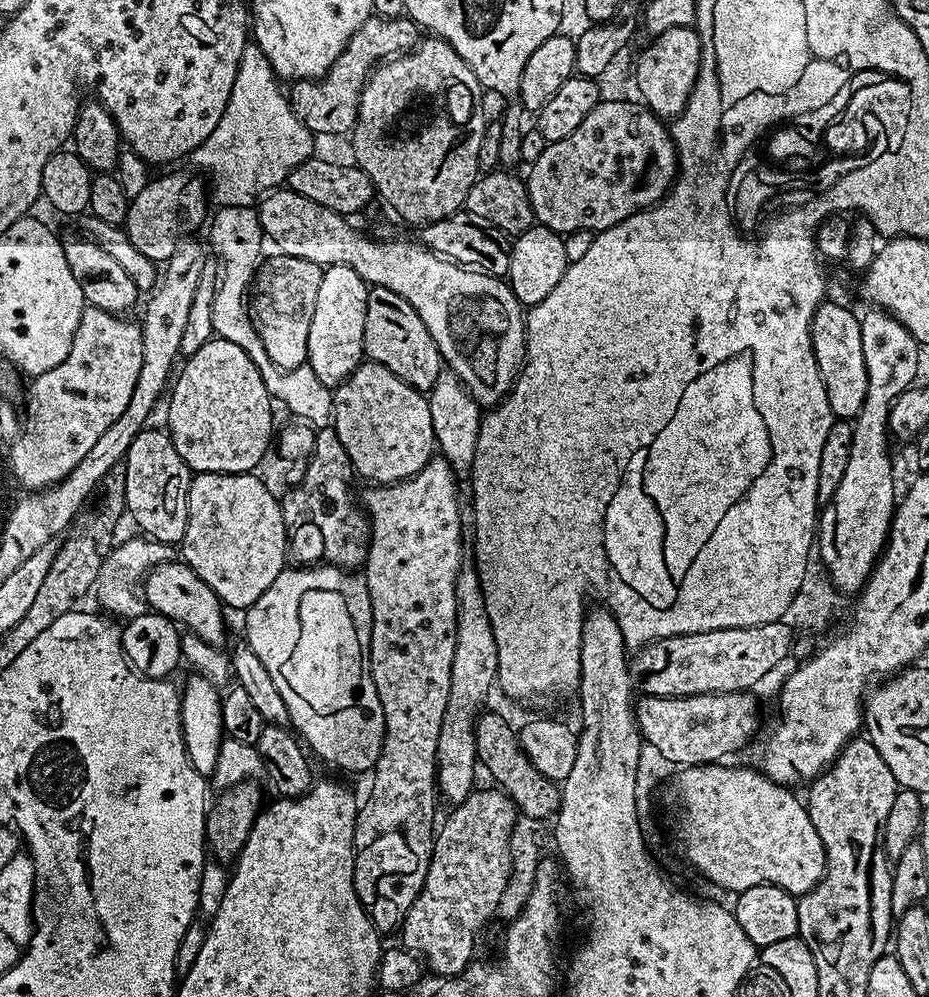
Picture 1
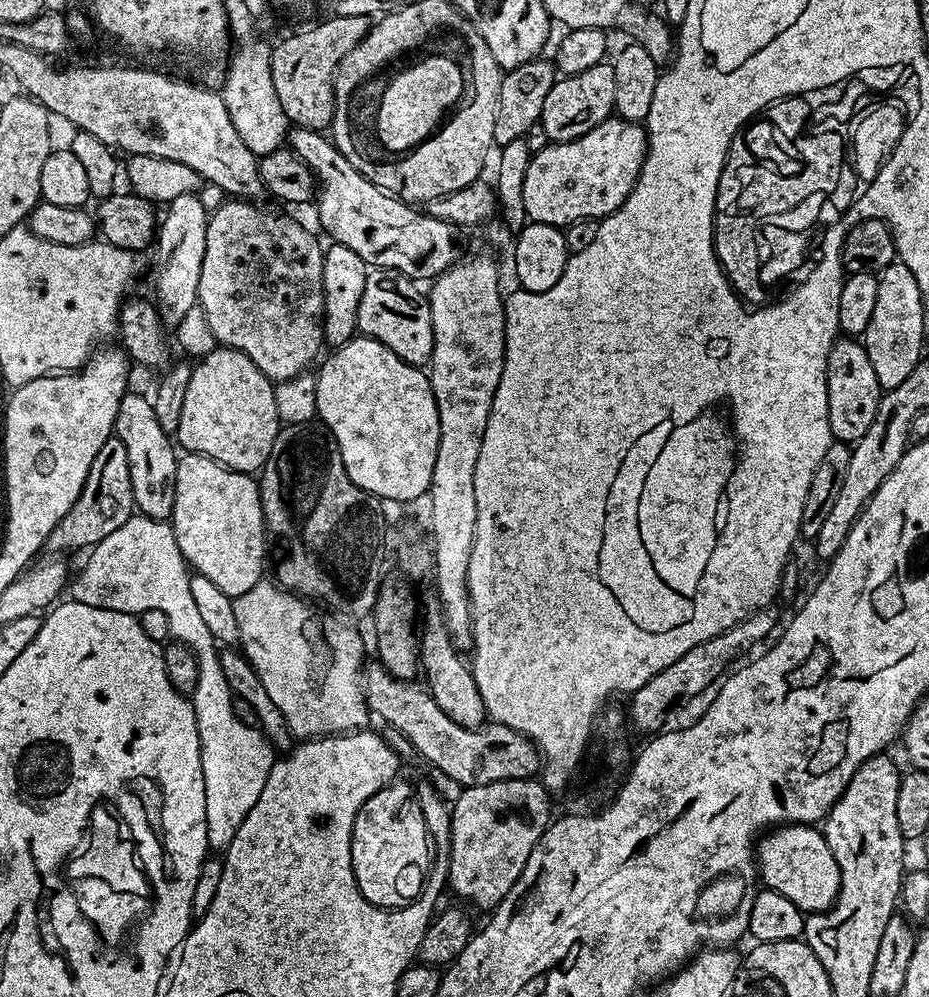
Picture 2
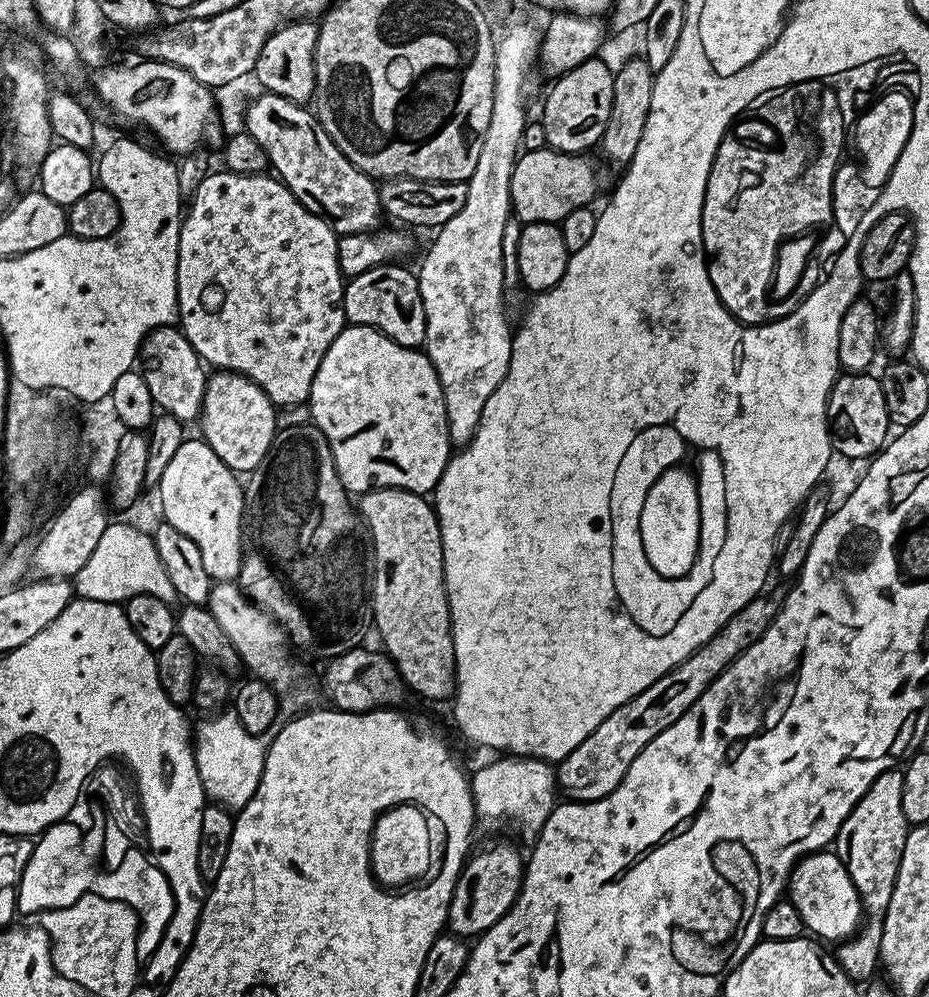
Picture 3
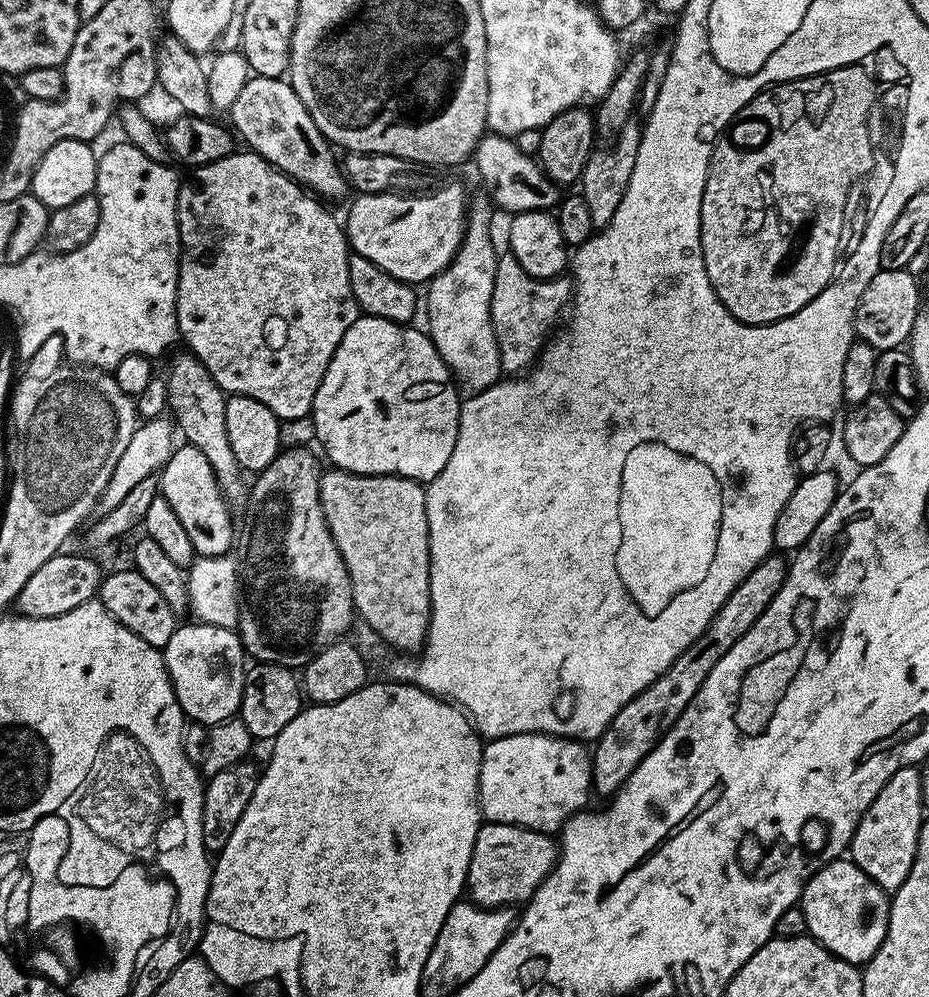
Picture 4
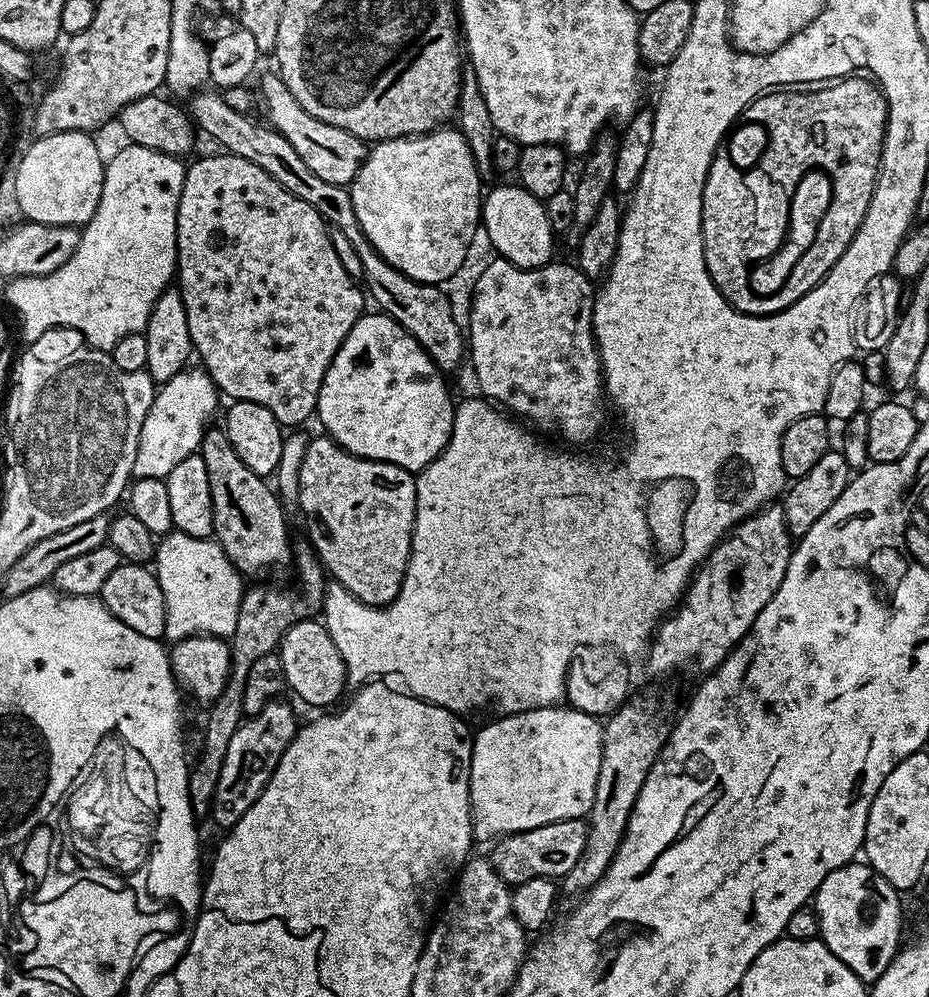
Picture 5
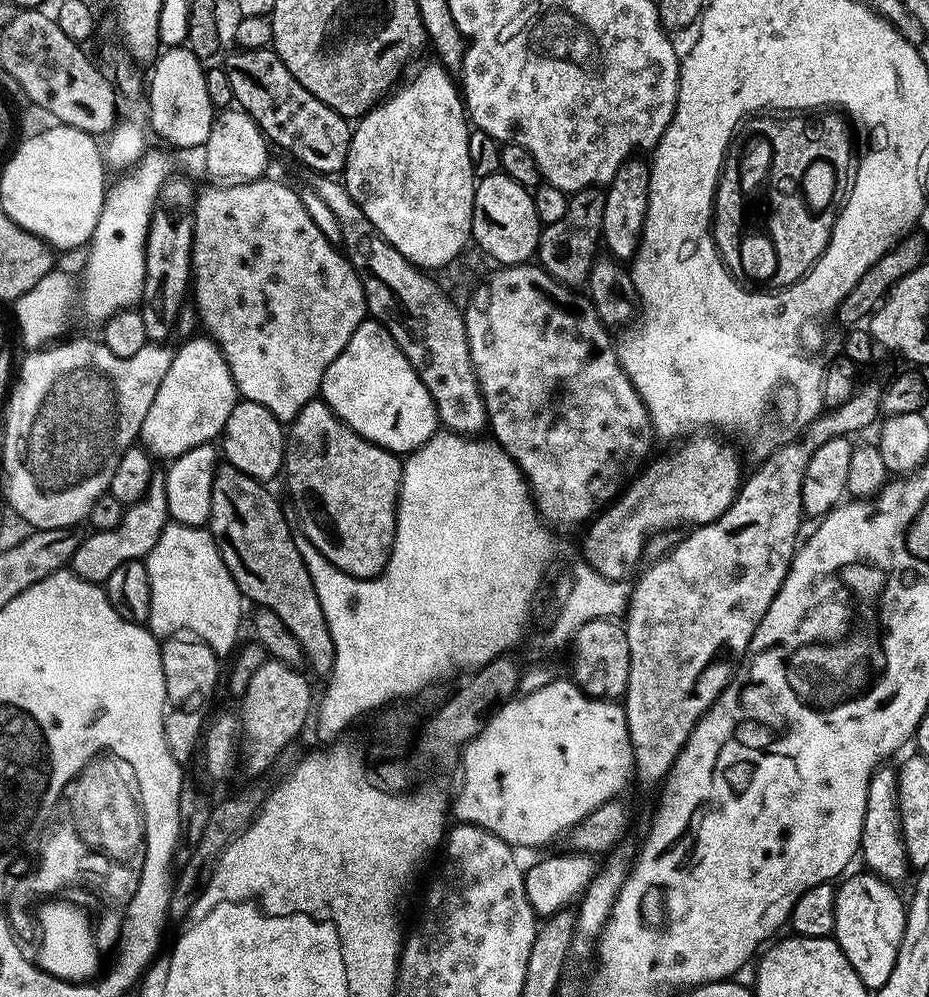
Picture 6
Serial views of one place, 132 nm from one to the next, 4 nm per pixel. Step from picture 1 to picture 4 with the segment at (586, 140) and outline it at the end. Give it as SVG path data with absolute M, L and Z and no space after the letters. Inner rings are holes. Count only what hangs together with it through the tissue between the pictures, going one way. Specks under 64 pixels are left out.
M485 134L478 142L474 153L474 165L480 180L484 183L491 203L497 209L511 212L542 212L559 205L562 192L558 185L548 177L537 157L522 154L515 139L495 134Z

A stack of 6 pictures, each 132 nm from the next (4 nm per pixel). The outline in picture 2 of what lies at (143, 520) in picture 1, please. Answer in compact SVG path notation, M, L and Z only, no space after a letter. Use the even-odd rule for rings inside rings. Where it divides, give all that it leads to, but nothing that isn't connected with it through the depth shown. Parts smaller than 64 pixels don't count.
M134 392L125 393L119 403L114 435L126 446L126 458L130 458L130 490L134 490L135 511L155 520L171 521L178 452L170 436L158 424L149 397Z

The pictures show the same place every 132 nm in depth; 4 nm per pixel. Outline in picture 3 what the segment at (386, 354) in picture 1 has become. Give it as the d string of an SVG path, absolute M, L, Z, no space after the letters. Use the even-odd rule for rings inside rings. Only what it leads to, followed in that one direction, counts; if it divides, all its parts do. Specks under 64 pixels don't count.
M400 262L380 264L351 277L344 285L344 318L348 324L370 326L398 346L420 348L427 338L426 311L415 271L407 272Z

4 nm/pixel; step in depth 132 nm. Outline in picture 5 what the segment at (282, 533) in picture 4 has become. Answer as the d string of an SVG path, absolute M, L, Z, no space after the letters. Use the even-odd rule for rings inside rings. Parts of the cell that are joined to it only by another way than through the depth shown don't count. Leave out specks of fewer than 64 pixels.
M311 547L296 548L294 552L294 567L296 566L296 576L300 579L300 589L297 592L287 592L284 588L252 588L243 593L240 598L240 609L238 610L238 626L234 626L234 634L230 638L232 651L232 661L230 662L230 670L228 681L222 694L219 694L207 709L208 721L204 724L204 749L200 752L200 757L196 760L196 765L191 765L190 771L186 776L186 791L190 802L192 803L192 811L197 817L209 815L212 807L212 799L214 798L214 790L218 790L218 774L222 774L222 762L226 758L226 750L230 747L230 738L234 738L234 730L238 730L238 726L245 719L244 715L244 683L246 682L246 674L250 674L250 666L254 666L254 662L258 662L258 658L262 658L266 654L276 652L280 639L286 634L286 630L290 630L290 626L297 624L299 620L307 620L313 615L312 612L321 607L324 603L324 590L326 587L326 569L320 563L319 556Z

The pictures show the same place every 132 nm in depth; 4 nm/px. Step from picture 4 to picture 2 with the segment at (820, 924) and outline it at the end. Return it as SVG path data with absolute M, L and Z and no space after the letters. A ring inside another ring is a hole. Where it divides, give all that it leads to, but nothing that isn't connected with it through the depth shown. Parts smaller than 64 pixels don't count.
M806 824L777 826L755 845L754 851L763 887L790 898L801 912L826 912L836 903L840 889L838 862L834 862L834 854L819 827Z

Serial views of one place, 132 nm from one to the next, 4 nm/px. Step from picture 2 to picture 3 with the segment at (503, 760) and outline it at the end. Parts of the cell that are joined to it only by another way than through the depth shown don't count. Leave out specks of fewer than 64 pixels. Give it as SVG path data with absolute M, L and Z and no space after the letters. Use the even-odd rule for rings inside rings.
M367 646L351 648L346 654L338 654L327 661L324 668L324 692L329 696L331 707L340 709L341 712L368 712L371 708L381 706L399 705L399 700L406 693L406 685L400 679L400 672L392 660L383 651L371 652Z

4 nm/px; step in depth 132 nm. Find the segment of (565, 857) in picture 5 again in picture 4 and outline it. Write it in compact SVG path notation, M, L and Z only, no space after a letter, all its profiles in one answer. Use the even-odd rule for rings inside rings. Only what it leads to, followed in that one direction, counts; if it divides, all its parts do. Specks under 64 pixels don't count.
M481 823L468 867L466 892L478 908L523 905L552 873L558 859L558 844L547 832L535 832L517 824Z

